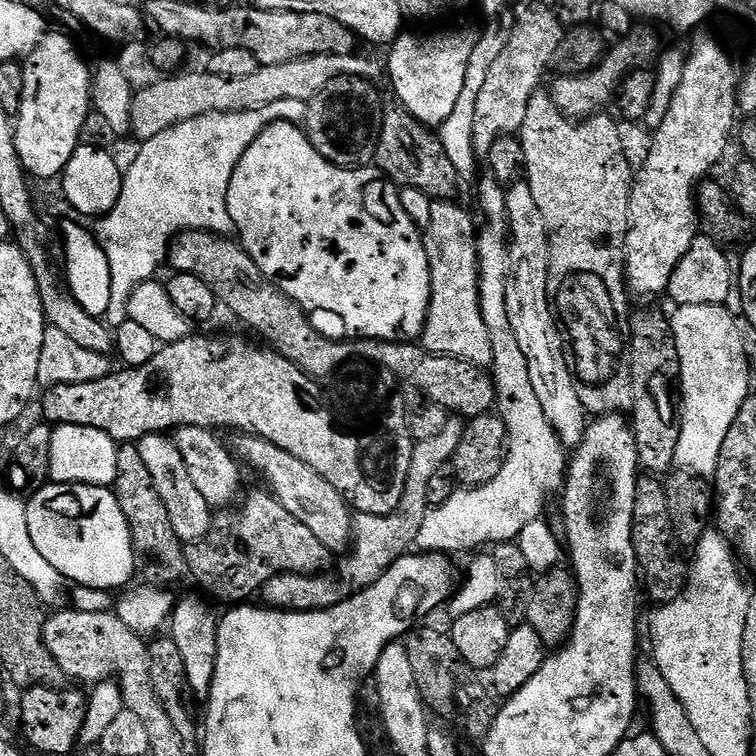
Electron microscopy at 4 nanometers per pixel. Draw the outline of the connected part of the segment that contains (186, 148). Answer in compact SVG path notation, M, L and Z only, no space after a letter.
M286 98L282 102L270 102L270 106L262 106L249 112L215 112L190 118L190 122L182 122L170 130L162 130L162 134L139 145L140 153L124 172L122 194L114 210L97 219L96 228L94 227L96 241L100 243L102 250L106 250L106 258L110 262L110 310L107 319L113 320L113 325L119 326L128 319L128 303L134 290L142 282L153 279L160 267L165 267L168 250L181 232L228 234L233 231L232 219L228 213L228 187L242 154L246 154L250 142L254 142L254 138L258 138L258 134L262 134L266 126L283 120L300 124L307 113L305 101Z

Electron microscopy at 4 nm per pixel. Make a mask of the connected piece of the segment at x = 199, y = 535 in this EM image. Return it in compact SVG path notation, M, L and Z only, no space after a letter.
M164 434L147 436L138 442L142 462L154 478L154 486L158 495L162 497L162 506L166 506L166 514L170 514L170 523L174 526L174 534L185 542L195 542L203 538L212 528L214 509L208 505L206 498L202 498L198 486L190 478L190 470L186 468L186 462L182 460L182 454L178 450L175 439Z

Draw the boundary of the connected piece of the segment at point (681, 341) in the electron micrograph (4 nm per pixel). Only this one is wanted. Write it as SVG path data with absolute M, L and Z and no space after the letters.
M725 305L679 306L675 311L676 313L671 313L670 319L672 333L678 346L682 397L680 437L675 467L685 472L692 472L696 476L712 478L715 477L716 463L722 454L722 442L726 442L726 434L730 434L730 426L734 426L734 418L738 418L738 410L742 410L742 402L750 394L748 388L750 371L746 353L742 348L742 337L738 334L736 318L727 312Z

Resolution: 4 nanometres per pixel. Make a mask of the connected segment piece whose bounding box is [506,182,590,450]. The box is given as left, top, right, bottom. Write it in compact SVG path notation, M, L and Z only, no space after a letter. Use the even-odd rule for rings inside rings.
M516 182L507 189L506 210L508 211L508 231L510 233L510 274L506 282L506 318L510 318L510 330L518 338L518 347L526 354L526 370L530 370L530 382L534 385L534 395L546 413L546 422L554 426L558 438L565 449L574 450L584 440L590 423L589 413L584 411L582 398L578 398L578 381L568 368L564 357L565 343L548 301L548 231L546 218L534 202L534 194L526 182Z

